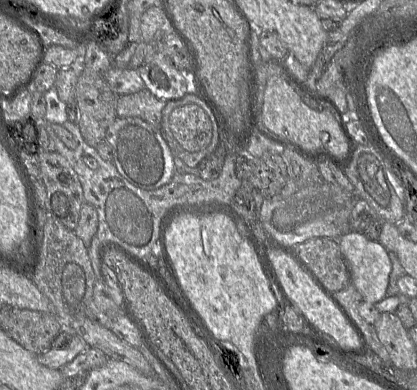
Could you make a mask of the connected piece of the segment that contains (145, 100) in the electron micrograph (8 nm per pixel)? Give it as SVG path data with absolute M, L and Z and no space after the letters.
M146 88L128 95L118 96L117 117L138 117L152 127L160 128L161 112L165 101L154 96Z

